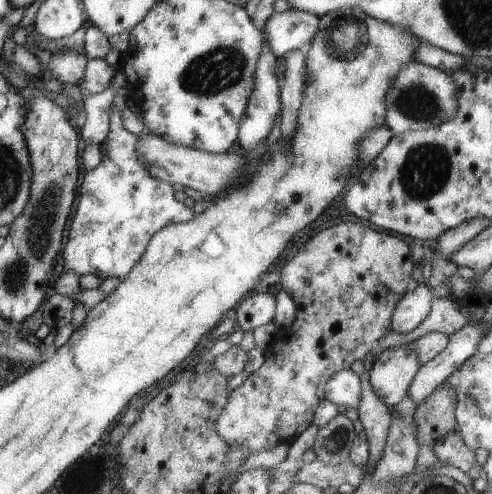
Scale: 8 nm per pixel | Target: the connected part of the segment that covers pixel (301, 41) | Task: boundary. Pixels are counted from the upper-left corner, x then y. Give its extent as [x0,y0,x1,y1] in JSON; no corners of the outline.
[262,9,318,57]

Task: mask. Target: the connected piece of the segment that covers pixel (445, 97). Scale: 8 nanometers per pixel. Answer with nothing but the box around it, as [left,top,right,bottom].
[385,61,458,136]

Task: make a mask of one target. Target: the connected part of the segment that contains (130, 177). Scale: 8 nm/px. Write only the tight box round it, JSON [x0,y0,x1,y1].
[62,111,194,280]

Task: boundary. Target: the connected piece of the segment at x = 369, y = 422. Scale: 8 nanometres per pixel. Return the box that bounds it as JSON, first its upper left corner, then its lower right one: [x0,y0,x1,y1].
[356,370,391,478]

